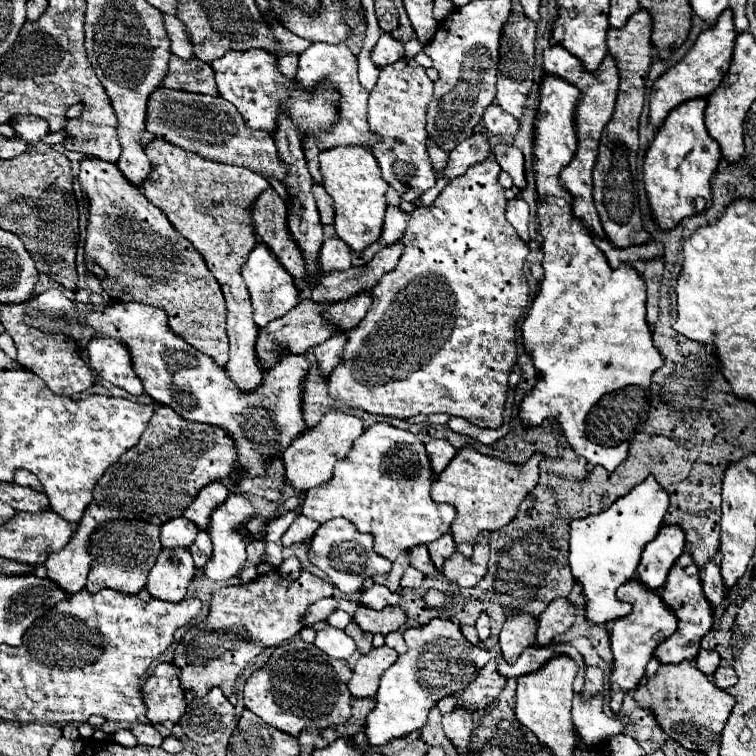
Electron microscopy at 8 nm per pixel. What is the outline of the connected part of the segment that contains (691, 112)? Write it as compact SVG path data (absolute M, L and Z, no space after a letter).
M693 98L687 100L683 104L679 104L677 108L673 108L665 122L659 126L647 154L645 154L645 164L643 164L643 180L645 180L645 188L647 188L647 196L649 196L649 204L653 210L653 216L657 218L661 228L673 228L675 224L679 224L683 218L693 216L695 210L695 198L703 196L707 200L711 200L711 176L719 164L721 158L721 148L719 144L709 136L707 128L705 128L705 98Z

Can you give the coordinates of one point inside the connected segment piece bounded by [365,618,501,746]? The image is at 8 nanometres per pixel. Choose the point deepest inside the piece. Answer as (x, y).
(440, 661)

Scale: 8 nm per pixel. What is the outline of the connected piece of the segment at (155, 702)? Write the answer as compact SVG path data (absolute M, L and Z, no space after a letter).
M161 662L143 684L143 700L147 706L147 718L153 726L167 720L179 722L187 708L185 692L179 682L179 668L173 662Z

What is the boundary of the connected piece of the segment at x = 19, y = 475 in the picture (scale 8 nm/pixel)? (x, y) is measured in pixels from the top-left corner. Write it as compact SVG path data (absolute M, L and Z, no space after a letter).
M19 468L19 470L15 472L15 482L17 482L17 484L21 484L21 486L31 486L31 488L35 488L35 490L43 490L43 486L41 486L39 478L37 478L35 474L31 474L31 472L27 472L27 470L23 470L23 468Z

